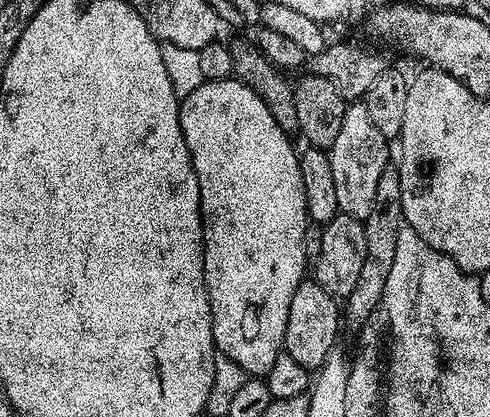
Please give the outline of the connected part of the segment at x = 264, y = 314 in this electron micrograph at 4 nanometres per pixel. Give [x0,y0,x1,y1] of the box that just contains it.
[180,76,310,376]

